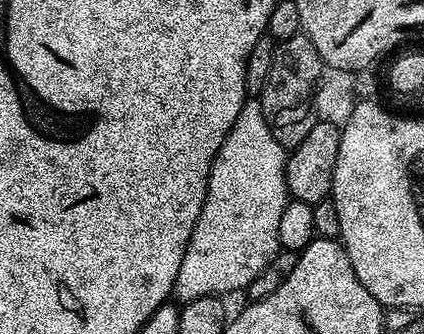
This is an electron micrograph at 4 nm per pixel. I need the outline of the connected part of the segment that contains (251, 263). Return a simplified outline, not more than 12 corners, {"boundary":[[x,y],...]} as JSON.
{"boundary":[[246,100],[210,168],[179,302],[280,252],[287,156]]}

